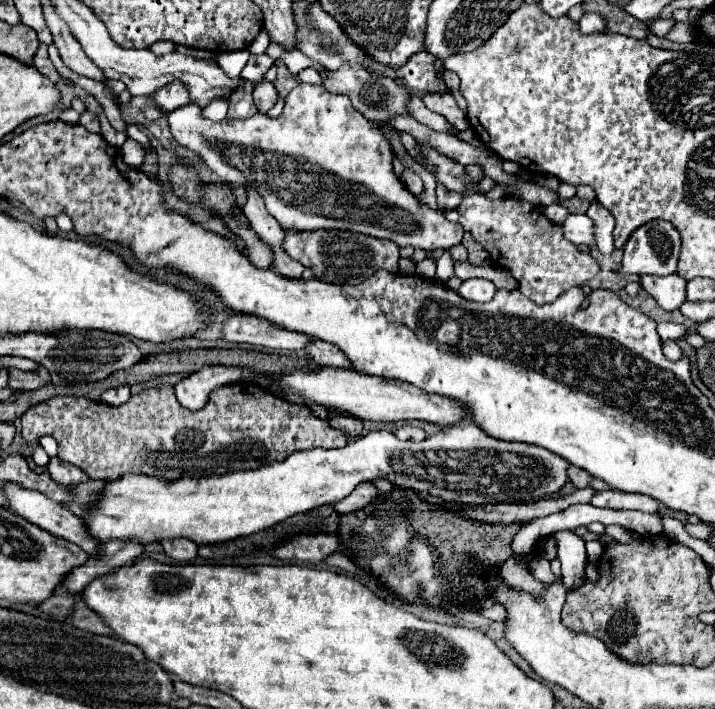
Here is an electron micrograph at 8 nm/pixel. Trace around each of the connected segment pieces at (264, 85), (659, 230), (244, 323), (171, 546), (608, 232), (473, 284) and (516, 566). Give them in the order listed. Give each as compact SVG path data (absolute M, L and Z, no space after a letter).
M261 80L253 90L253 100L259 112L269 112L277 100L277 90L269 80Z
M651 220L631 232L623 246L621 274L657 274L667 276L677 270L677 258L681 250L681 236L667 220Z
M229 314L223 322L221 338L229 342L245 342L273 350L301 350L307 340L311 340L305 334L283 330L279 326L269 324L267 320L249 314Z
M163 540L161 542L165 554L181 564L197 558L197 544L193 544L191 540Z
M597 200L591 202L591 206L587 210L587 216L597 226L597 248L599 248L599 252L605 254L605 256L611 256L615 252L615 246L613 246L613 228L615 228L613 224L615 224L615 218Z
M471 278L465 280L459 288L459 294L465 300L473 300L473 302L489 302L495 294L495 286L493 282L485 280L485 278Z
M513 557L509 558L501 568L504 582L519 587L526 592L531 593L535 597L540 596L547 584L536 581L527 570L527 562L525 560L517 560Z

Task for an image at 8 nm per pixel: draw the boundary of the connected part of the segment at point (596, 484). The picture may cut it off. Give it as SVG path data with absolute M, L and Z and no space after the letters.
M569 466L567 468L567 476L569 476L569 482L575 486L575 488L595 488L595 490L609 490L609 486L597 478L593 478L591 474L587 474L585 470L577 468L577 466Z

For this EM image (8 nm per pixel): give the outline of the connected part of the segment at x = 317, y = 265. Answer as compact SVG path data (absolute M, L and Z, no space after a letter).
M287 232L283 248L293 260L311 268L319 280L331 284L361 284L379 268L399 270L399 246L395 242L351 232Z

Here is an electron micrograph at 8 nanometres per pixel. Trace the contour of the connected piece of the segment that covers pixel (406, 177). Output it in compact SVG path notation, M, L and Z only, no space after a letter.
M405 167L403 175L401 175L400 179L402 180L403 184L405 184L407 189L413 192L413 194L419 195L424 191L424 184L422 180L410 169Z

